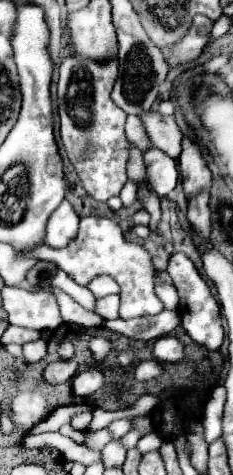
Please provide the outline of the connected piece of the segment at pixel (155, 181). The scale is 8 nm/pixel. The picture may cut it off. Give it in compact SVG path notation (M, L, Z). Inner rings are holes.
M152 146L144 152L144 164L150 176L150 184L158 192L160 198L164 198L168 192L174 190L178 182L178 170L176 170L174 158L166 156L162 150Z

